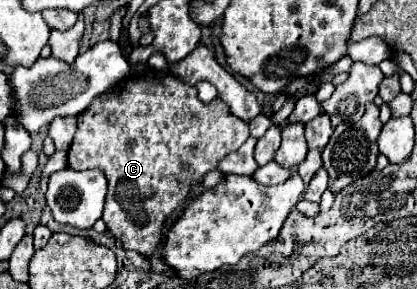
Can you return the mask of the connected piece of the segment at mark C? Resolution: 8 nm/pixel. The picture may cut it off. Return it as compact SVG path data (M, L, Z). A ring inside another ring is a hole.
M147 68L143 74L131 74L123 84L115 84L107 100L95 98L79 116L77 132L67 154L67 164L73 170L99 168L109 184L109 194L103 210L107 230L119 238L125 250L151 256L163 242L165 220L179 210L191 198L191 188L199 184L205 172L215 170L217 162L235 152L249 138L249 126L235 114L231 114L225 100L215 98L211 104L203 104L197 98L197 88L183 82L171 72L159 72Z

